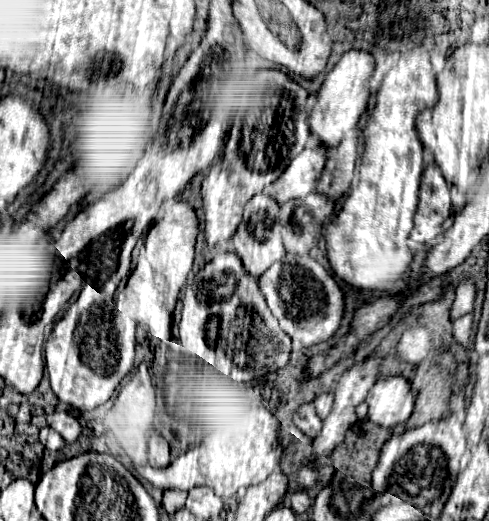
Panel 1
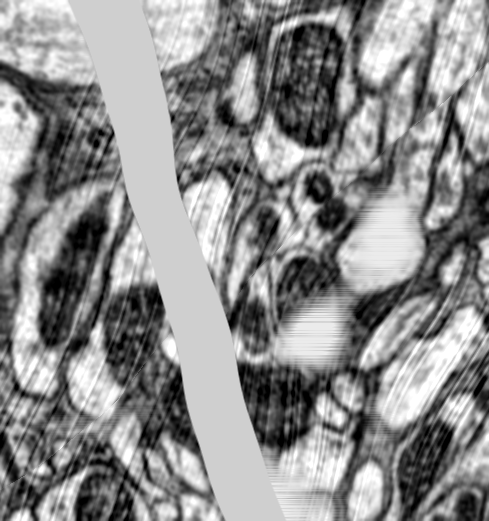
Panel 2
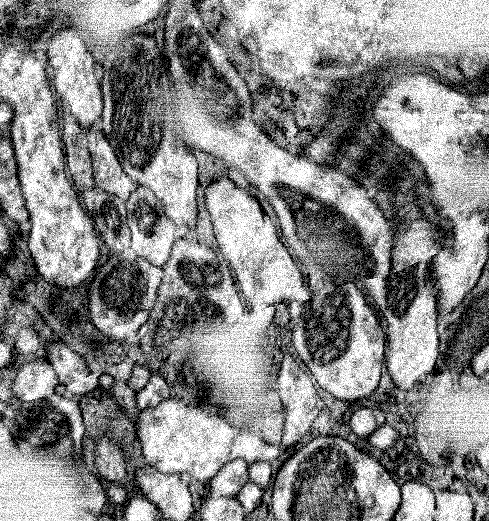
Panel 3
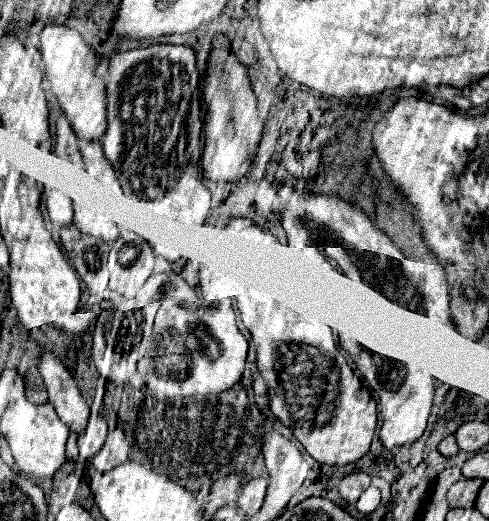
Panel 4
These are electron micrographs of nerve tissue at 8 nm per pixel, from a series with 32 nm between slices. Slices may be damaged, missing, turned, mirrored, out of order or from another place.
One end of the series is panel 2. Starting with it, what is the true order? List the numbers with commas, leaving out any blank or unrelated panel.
2, 4, 3, 1

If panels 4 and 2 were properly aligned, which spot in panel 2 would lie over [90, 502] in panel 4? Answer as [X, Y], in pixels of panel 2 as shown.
[355, 460]

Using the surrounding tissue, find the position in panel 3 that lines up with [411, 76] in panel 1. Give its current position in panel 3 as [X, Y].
[19, 75]

